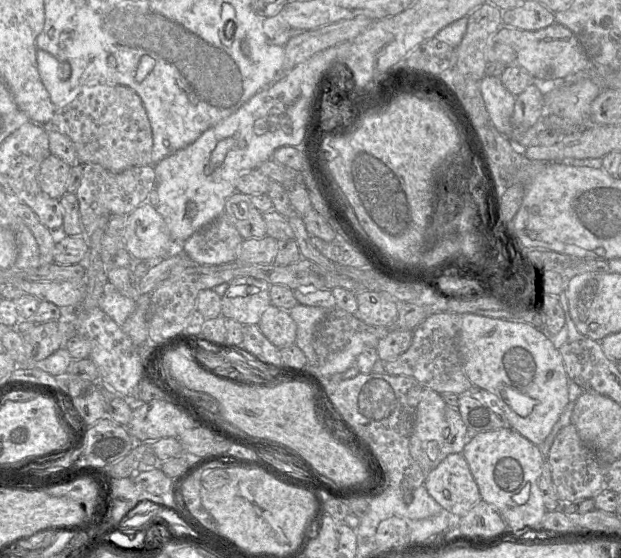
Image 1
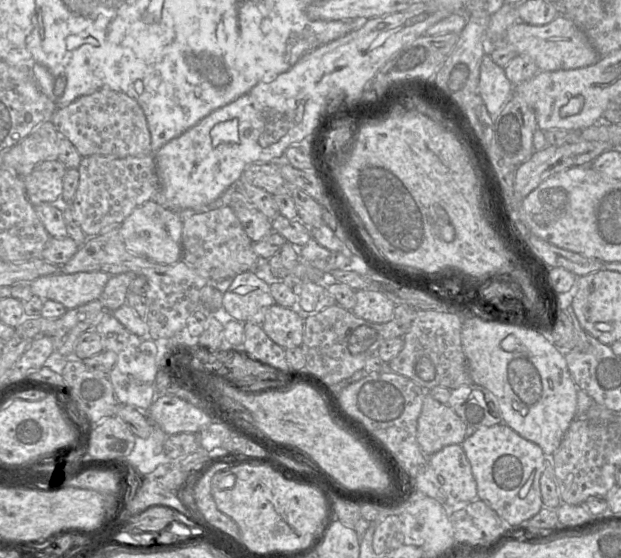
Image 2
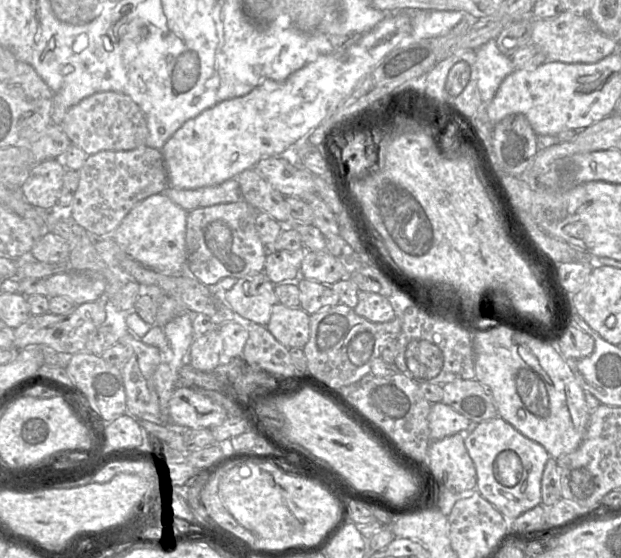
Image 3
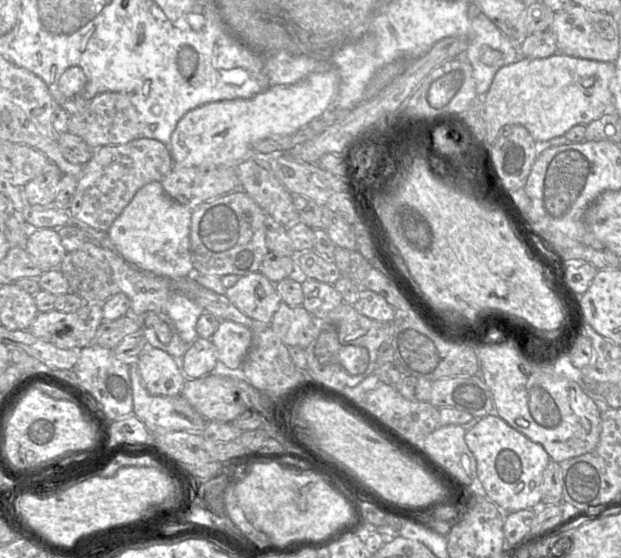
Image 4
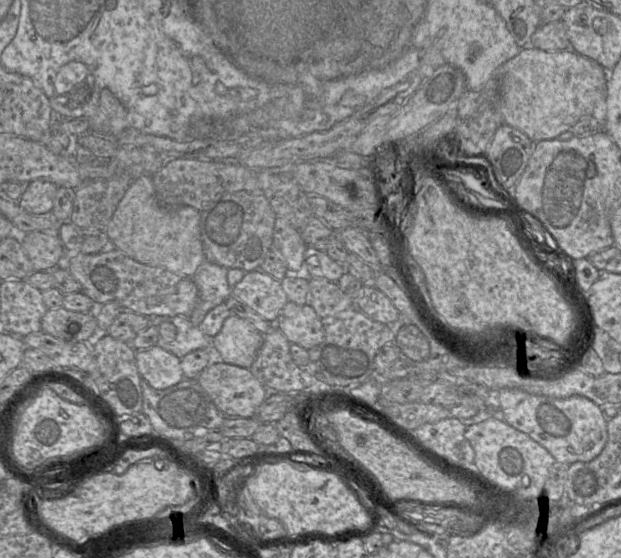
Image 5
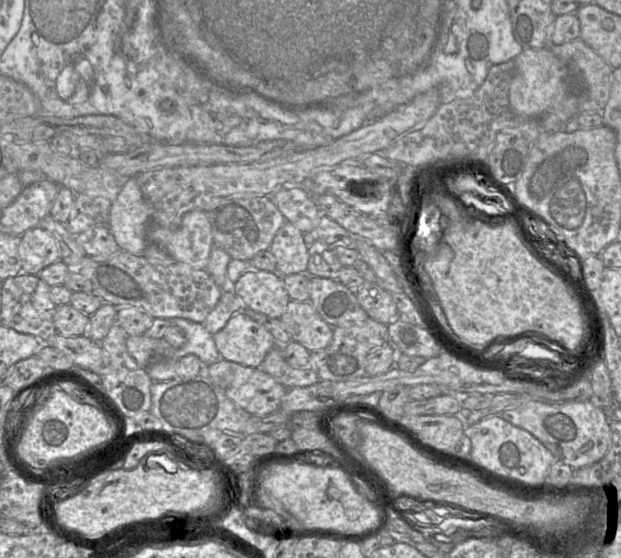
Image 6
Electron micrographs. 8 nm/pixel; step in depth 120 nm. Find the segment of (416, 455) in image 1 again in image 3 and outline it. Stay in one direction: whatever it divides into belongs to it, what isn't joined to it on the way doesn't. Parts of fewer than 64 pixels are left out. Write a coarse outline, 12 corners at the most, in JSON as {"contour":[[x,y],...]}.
{"contour":[[442,402],[431,404],[430,443],[467,429],[470,420]]}

